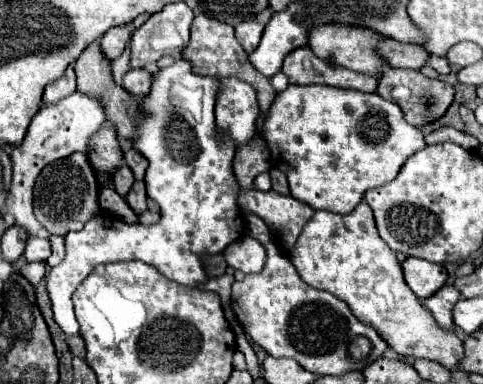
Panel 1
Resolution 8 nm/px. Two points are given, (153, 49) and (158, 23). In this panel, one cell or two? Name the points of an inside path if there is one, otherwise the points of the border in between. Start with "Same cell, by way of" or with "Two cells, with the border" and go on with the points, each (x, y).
Same cell, by way of (154, 36)

